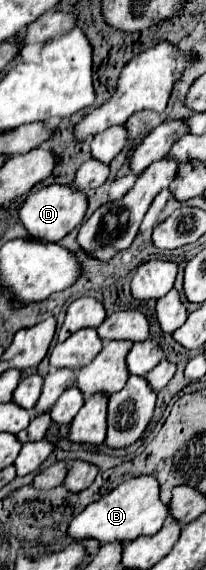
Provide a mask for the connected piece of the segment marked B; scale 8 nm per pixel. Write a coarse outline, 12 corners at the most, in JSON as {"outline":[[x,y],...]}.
{"outline":[[155,476],[125,480],[67,528],[127,544],[169,518]]}

